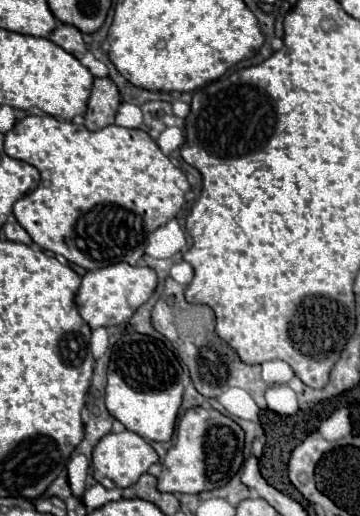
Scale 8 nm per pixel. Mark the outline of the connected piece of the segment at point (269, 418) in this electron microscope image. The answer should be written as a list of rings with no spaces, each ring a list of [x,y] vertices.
[[[313,407],[313,409],[307,409],[307,411],[299,411],[299,413],[289,415],[289,417],[281,417],[281,415],[277,415],[273,411],[267,411],[267,409],[261,411],[259,419],[261,419],[261,425],[265,427],[265,449],[263,449],[263,455],[259,459],[261,475],[263,475],[263,479],[267,483],[271,483],[275,489],[279,489],[285,495],[293,497],[293,493],[295,493],[295,489],[293,489],[293,485],[291,485],[291,481],[287,477],[287,461],[289,461],[291,449],[295,445],[299,445],[311,431],[317,431],[321,419],[325,417],[323,413],[325,413],[323,407],[321,409]]]

